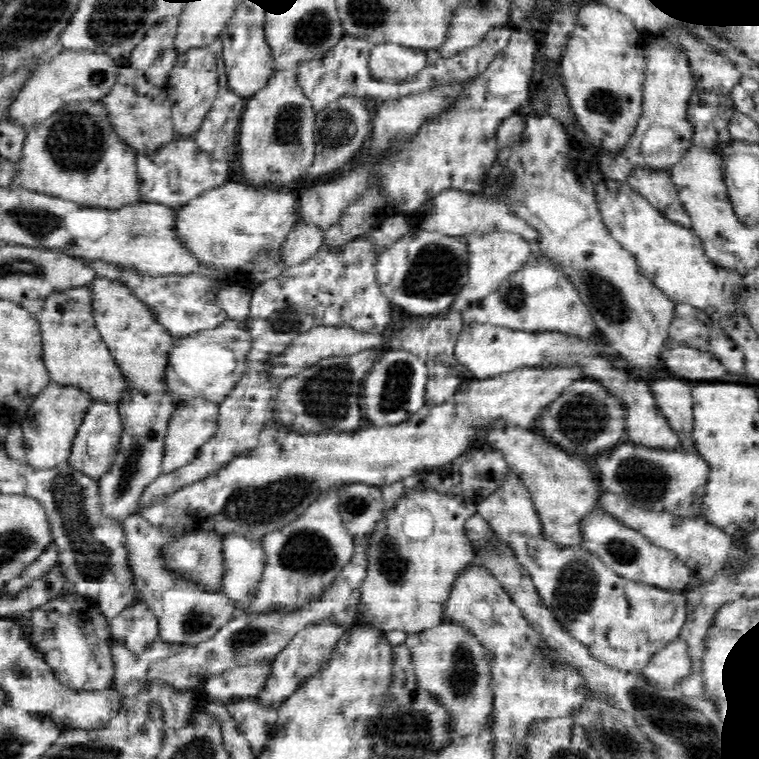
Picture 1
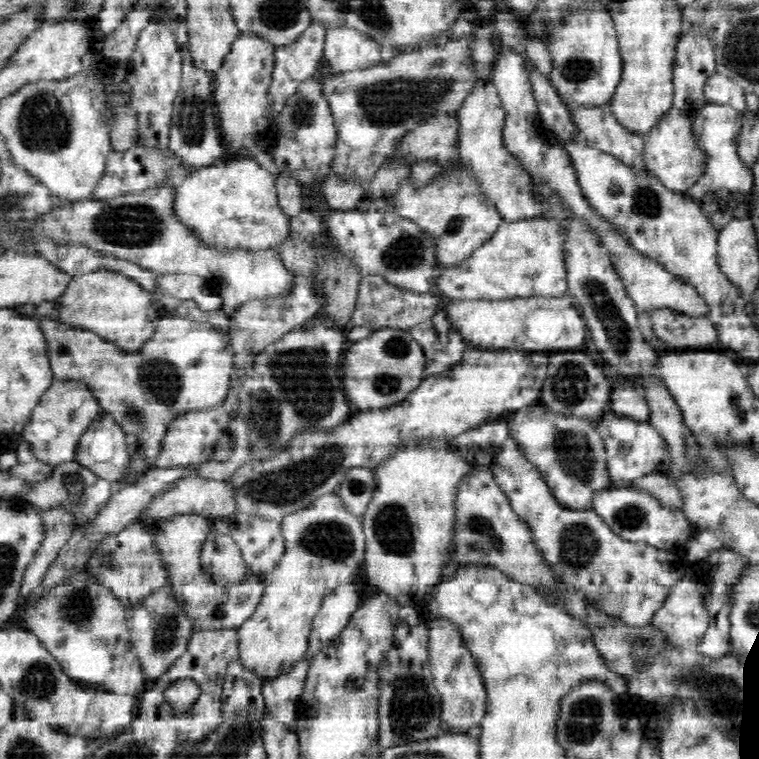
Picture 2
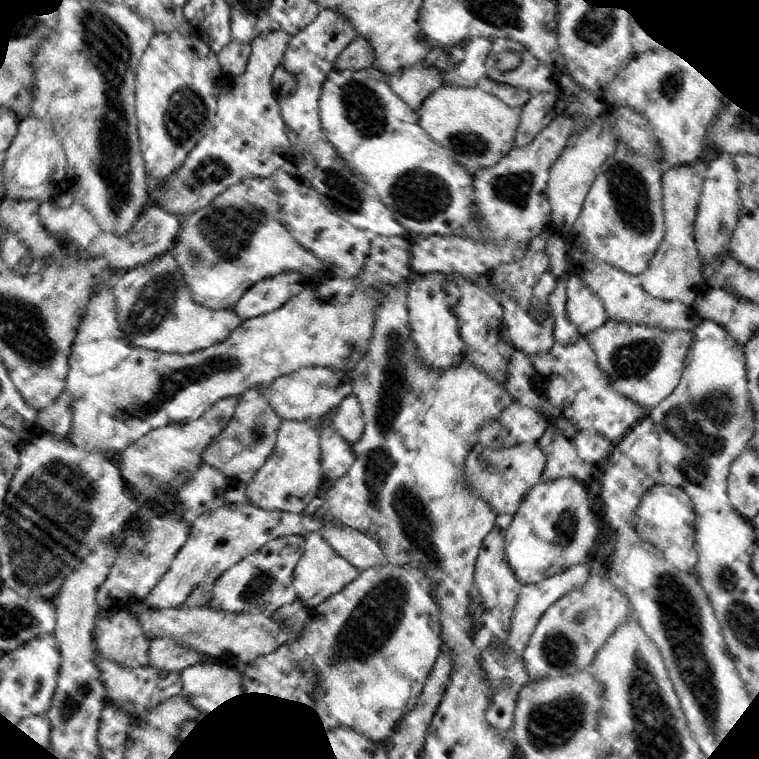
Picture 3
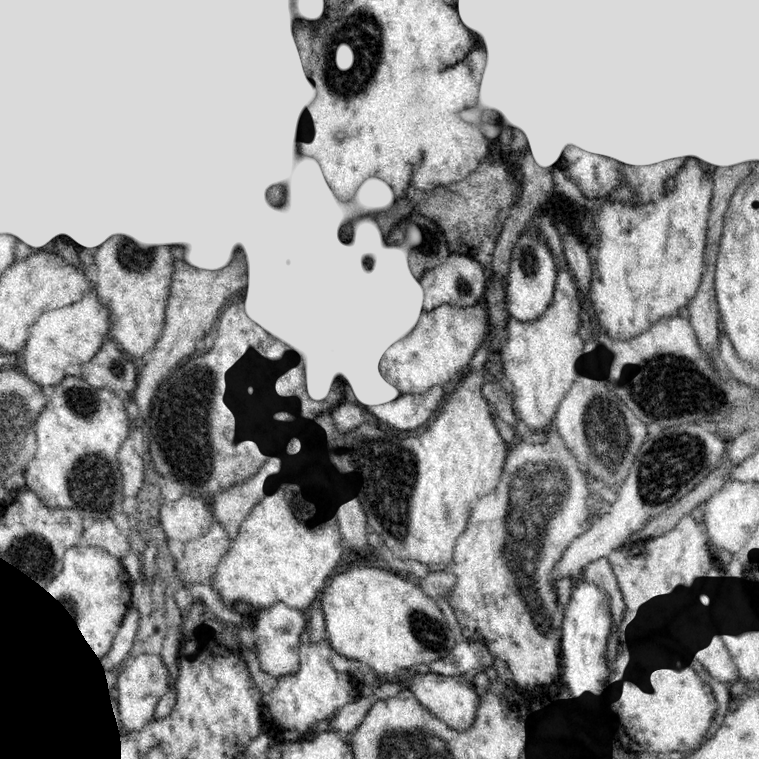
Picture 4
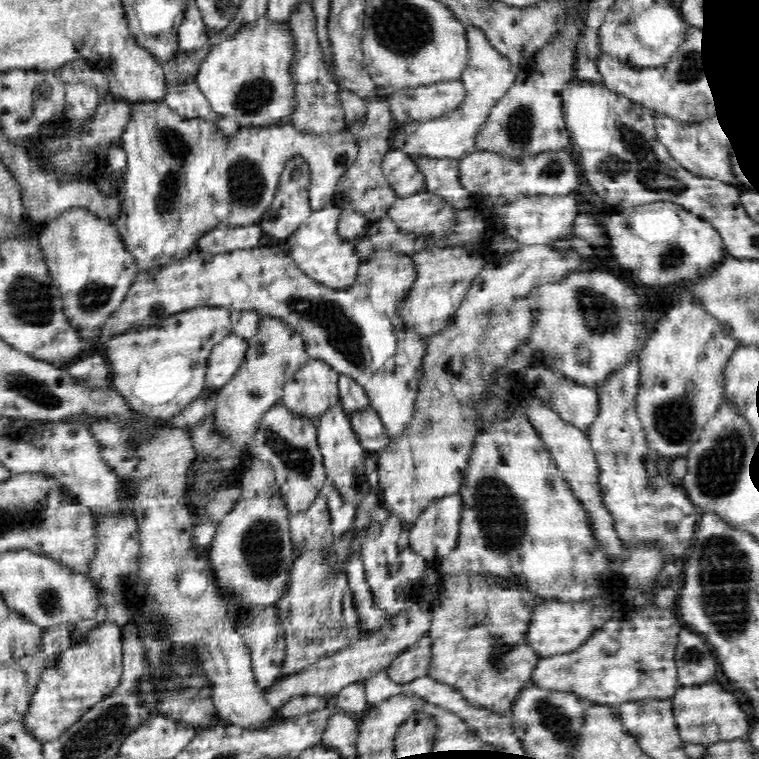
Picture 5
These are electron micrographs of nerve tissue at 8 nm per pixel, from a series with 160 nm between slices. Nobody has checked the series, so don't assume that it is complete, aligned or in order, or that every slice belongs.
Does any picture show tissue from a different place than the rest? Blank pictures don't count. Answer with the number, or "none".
4

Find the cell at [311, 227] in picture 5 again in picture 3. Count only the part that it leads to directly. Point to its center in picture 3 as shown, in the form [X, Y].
[436, 329]

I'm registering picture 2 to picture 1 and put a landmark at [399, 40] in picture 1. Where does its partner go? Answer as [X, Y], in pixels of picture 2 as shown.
[362, 29]

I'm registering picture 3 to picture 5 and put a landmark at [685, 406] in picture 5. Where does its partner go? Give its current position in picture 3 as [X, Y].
[582, 643]

